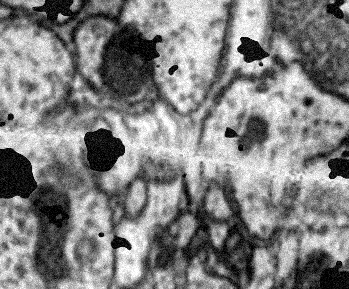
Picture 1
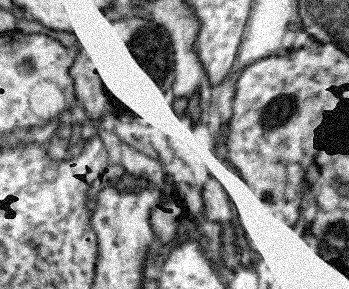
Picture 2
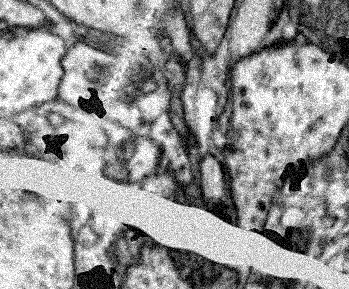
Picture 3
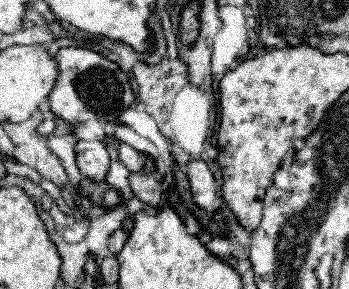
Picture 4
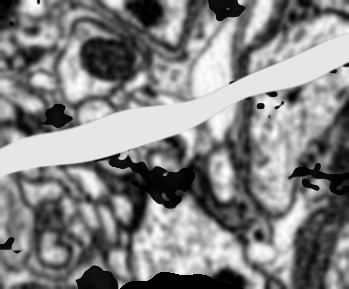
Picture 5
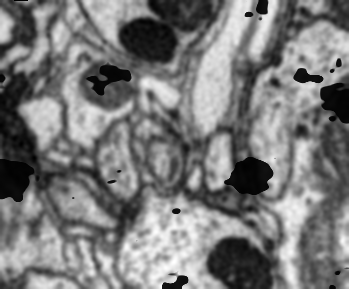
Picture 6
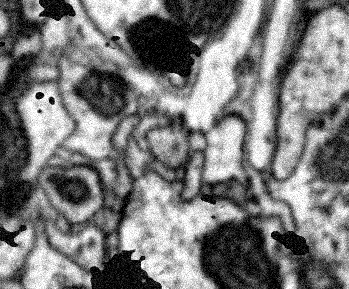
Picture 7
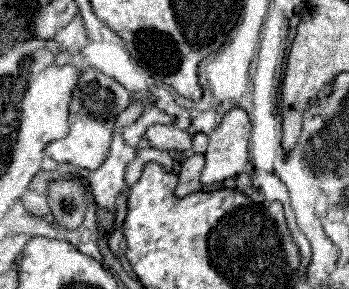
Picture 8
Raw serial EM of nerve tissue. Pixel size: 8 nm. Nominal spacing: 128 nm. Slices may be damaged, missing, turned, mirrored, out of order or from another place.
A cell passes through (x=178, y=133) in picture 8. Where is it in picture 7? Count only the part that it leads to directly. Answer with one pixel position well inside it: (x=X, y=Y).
(x=172, y=149)

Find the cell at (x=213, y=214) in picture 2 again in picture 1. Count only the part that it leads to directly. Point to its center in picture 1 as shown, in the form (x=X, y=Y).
(x=217, y=205)

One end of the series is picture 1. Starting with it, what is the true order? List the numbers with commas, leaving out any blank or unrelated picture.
1, 2, 3, 4, 5, 6, 7, 8

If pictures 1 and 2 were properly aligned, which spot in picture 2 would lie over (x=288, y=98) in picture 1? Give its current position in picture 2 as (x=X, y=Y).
(x=314, y=79)

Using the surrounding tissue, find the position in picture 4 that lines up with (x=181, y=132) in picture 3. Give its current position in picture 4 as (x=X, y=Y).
(x=165, y=148)

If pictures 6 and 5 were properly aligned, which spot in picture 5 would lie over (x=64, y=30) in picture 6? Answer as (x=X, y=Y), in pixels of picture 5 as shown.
(x=55, y=3)

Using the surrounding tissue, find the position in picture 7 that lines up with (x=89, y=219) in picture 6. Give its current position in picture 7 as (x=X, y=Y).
(x=93, y=211)

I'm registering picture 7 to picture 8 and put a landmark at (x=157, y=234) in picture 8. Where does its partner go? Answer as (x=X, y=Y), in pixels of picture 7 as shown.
(x=155, y=232)

